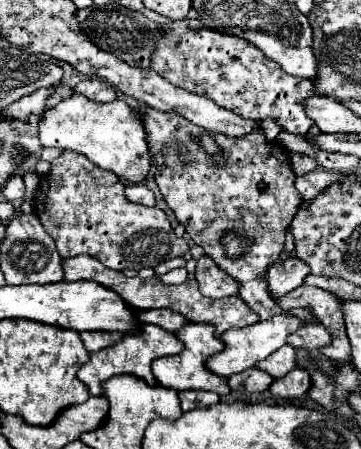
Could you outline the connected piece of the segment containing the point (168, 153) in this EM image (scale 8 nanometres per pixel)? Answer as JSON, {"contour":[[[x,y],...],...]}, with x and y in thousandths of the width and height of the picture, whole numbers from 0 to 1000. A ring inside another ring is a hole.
{"contour":[[[402,229],[385,234],[396,243],[391,265],[407,287],[413,336],[435,367],[429,408],[496,497],[512,501],[529,537],[562,550],[618,604],[668,630],[668,666],[723,710],[784,697],[740,653],[734,612],[778,572],[789,514],[839,452],[817,421],[817,390],[801,372],[795,332],[740,318],[729,301],[690,301],[679,310],[623,310],[623,301],[596,301],[623,350],[607,354],[607,367],[590,367],[590,354],[540,327],[540,314],[524,305],[524,296],[546,292],[535,274],[501,256],[440,252],[402,238]],[[629,514],[651,514],[695,532],[695,550],[668,577],[623,577],[612,559],[612,523]]]}

